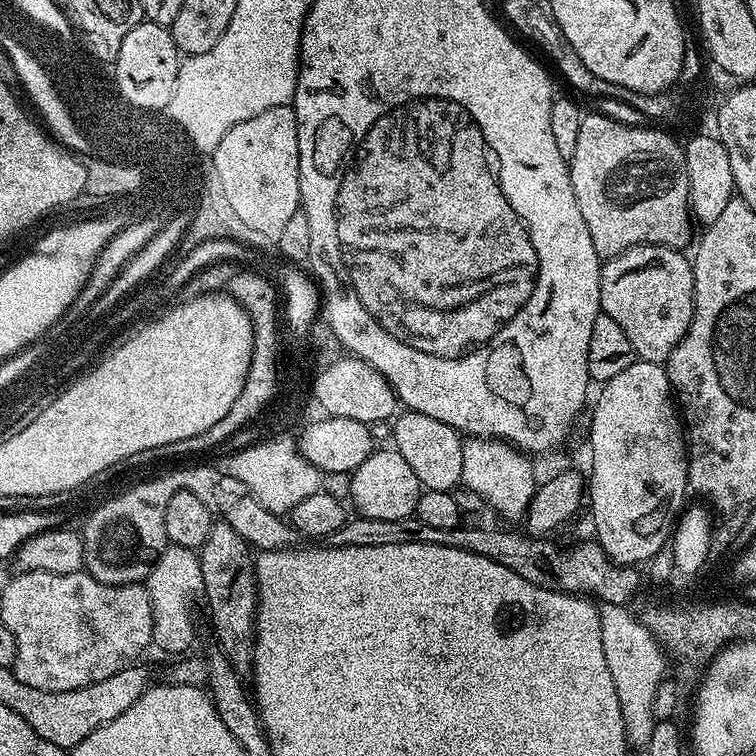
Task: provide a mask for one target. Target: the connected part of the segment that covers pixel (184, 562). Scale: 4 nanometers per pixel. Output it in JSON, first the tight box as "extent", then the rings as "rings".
{"extent":[146,546,204,653],"rings":[[[183,546],[165,547],[148,572],[146,587],[154,614],[152,644],[164,652],[187,653],[196,636],[192,629],[192,603],[196,599],[199,601],[204,591],[199,555],[193,549]]]}

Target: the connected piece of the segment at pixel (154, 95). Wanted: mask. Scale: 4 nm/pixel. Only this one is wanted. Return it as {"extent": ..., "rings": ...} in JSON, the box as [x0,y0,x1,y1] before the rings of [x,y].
{"extent":[114,22,182,110],"rings":[[[141,22],[122,38],[120,47],[115,49],[116,65],[114,77],[117,80],[117,90],[123,97],[135,101],[139,109],[164,110],[167,109],[170,98],[174,94],[174,82],[178,82],[178,70],[182,59],[181,52],[176,48],[176,43],[171,31],[162,24],[150,24]]]}

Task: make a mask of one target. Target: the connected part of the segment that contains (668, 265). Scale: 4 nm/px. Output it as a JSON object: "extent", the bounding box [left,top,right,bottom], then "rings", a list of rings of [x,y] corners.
{"extent":[600,244,694,365],"rings":[[[634,244],[622,254],[603,261],[600,270],[600,311],[622,326],[637,357],[646,363],[663,365],[690,330],[694,314],[694,274],[691,259],[684,255],[683,251],[661,244]]]}

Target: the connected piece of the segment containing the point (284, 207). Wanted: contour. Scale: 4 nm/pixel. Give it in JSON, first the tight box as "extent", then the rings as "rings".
{"extent":[210,104,301,239],"rings":[[[283,104],[238,122],[222,134],[222,142],[210,154],[216,158],[221,184],[240,214],[241,225],[268,233],[273,239],[280,236],[286,221],[301,211],[296,109]]]}

